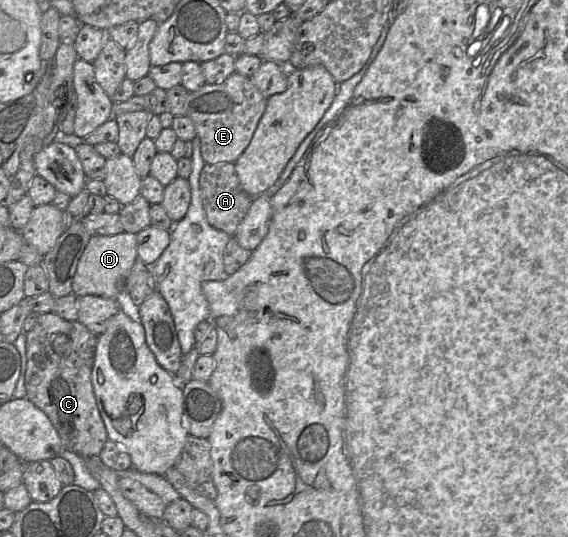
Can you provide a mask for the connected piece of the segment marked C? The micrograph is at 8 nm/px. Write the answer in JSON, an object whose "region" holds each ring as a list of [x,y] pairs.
{"region":[[[50,312],[39,314],[34,327],[25,336],[26,398],[49,418],[65,450],[84,459],[98,457],[108,441],[92,386],[92,367],[98,335],[79,321],[68,321]]]}

